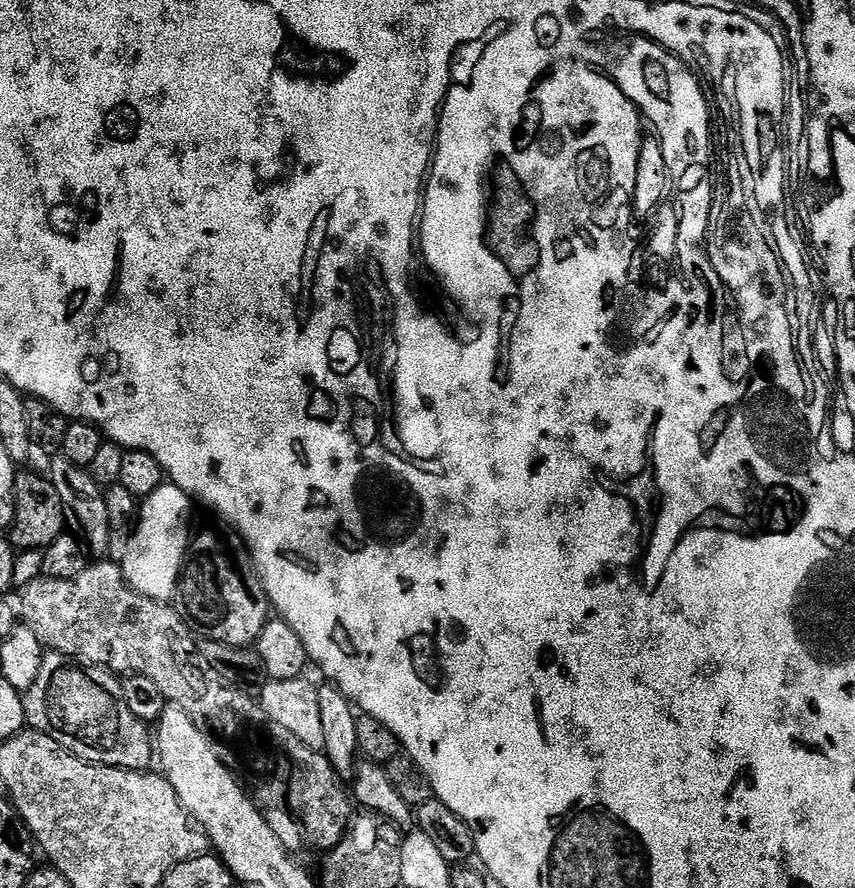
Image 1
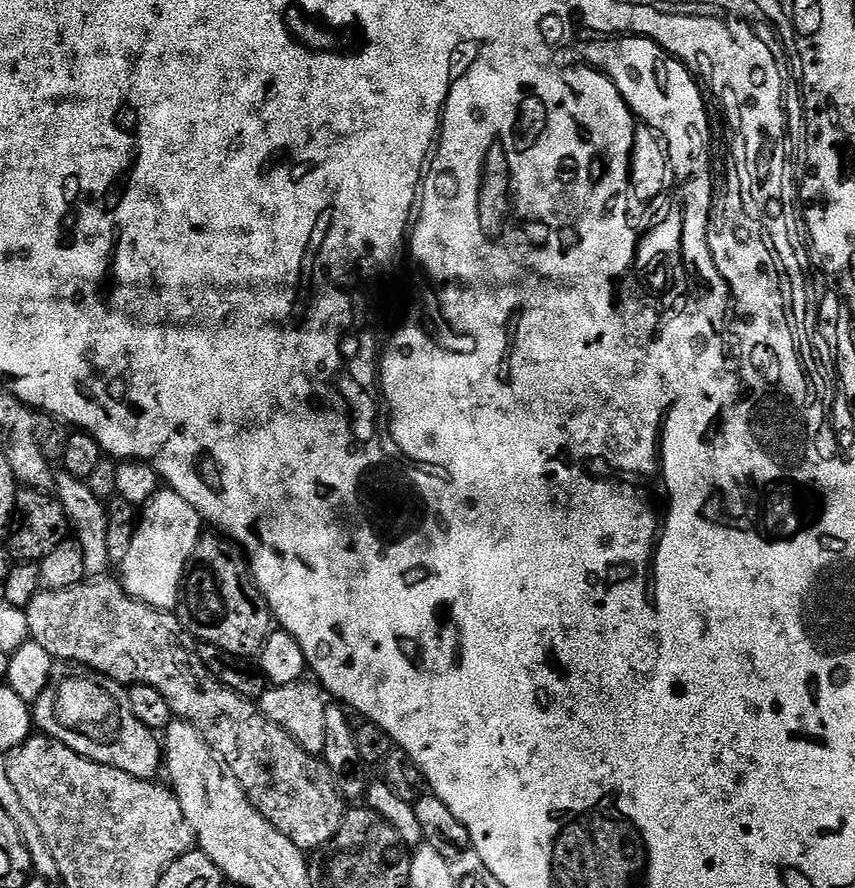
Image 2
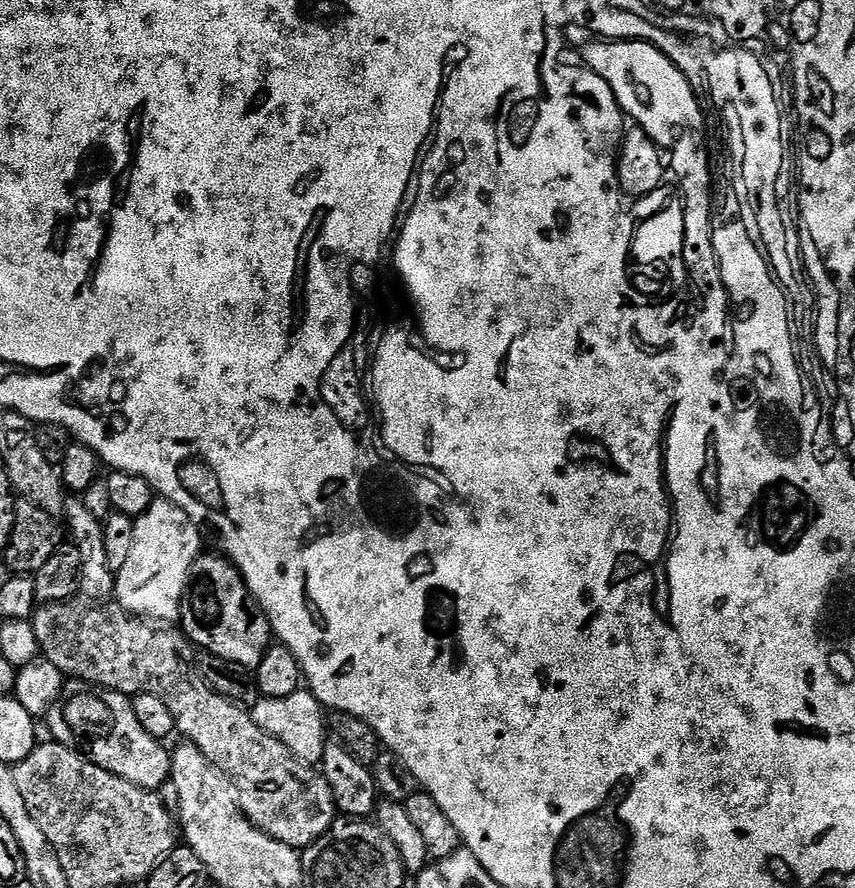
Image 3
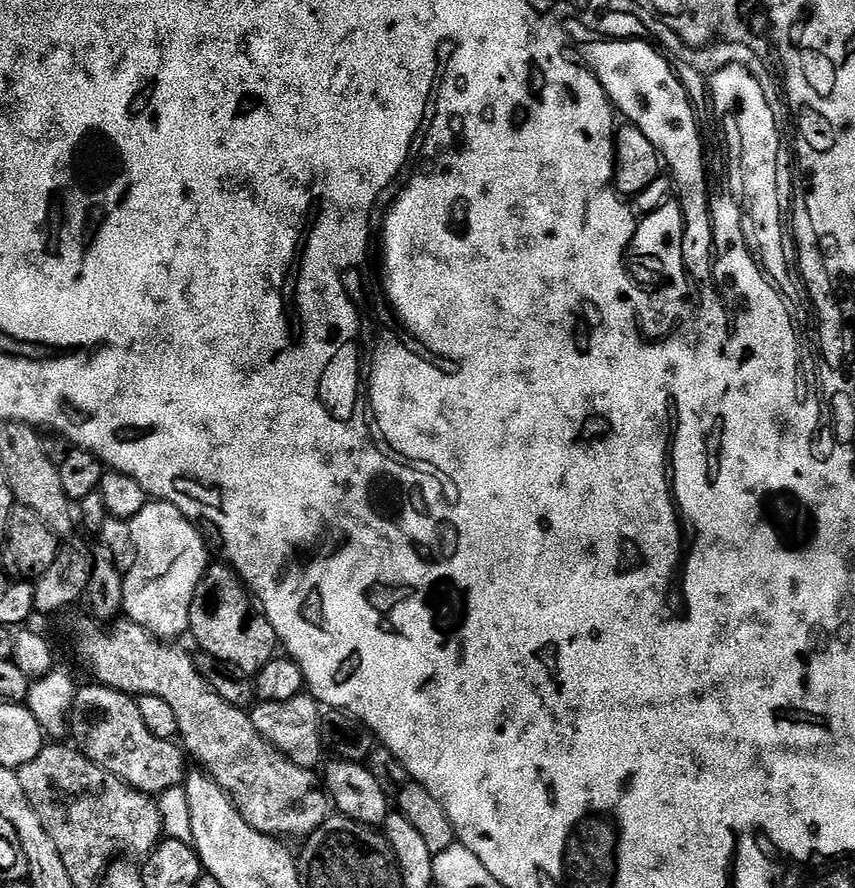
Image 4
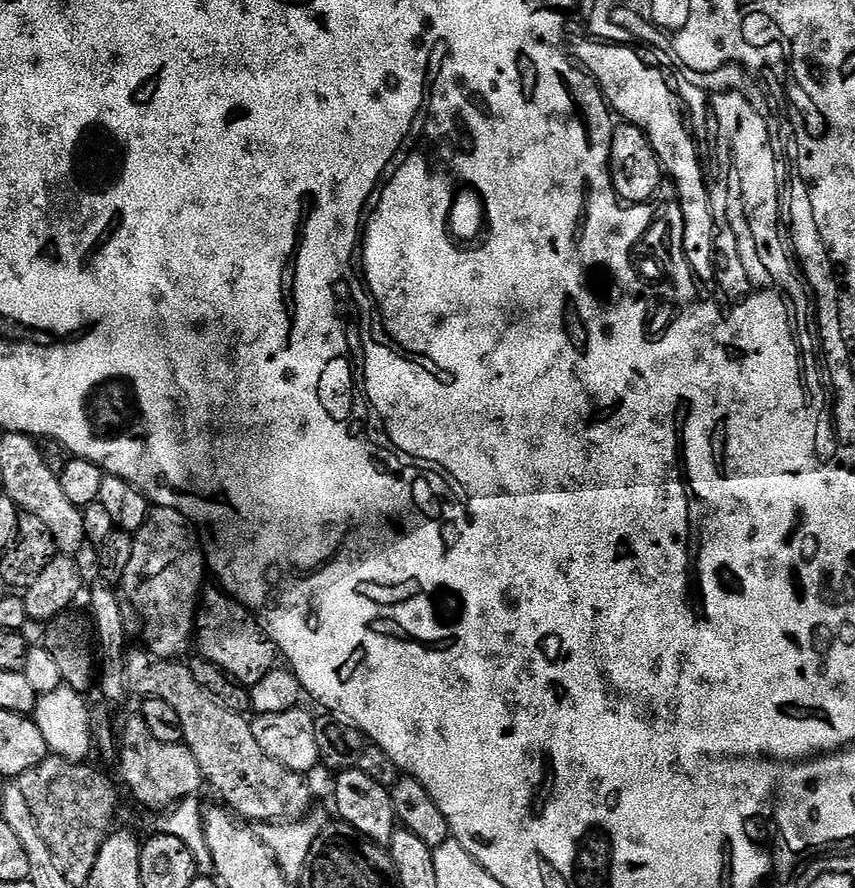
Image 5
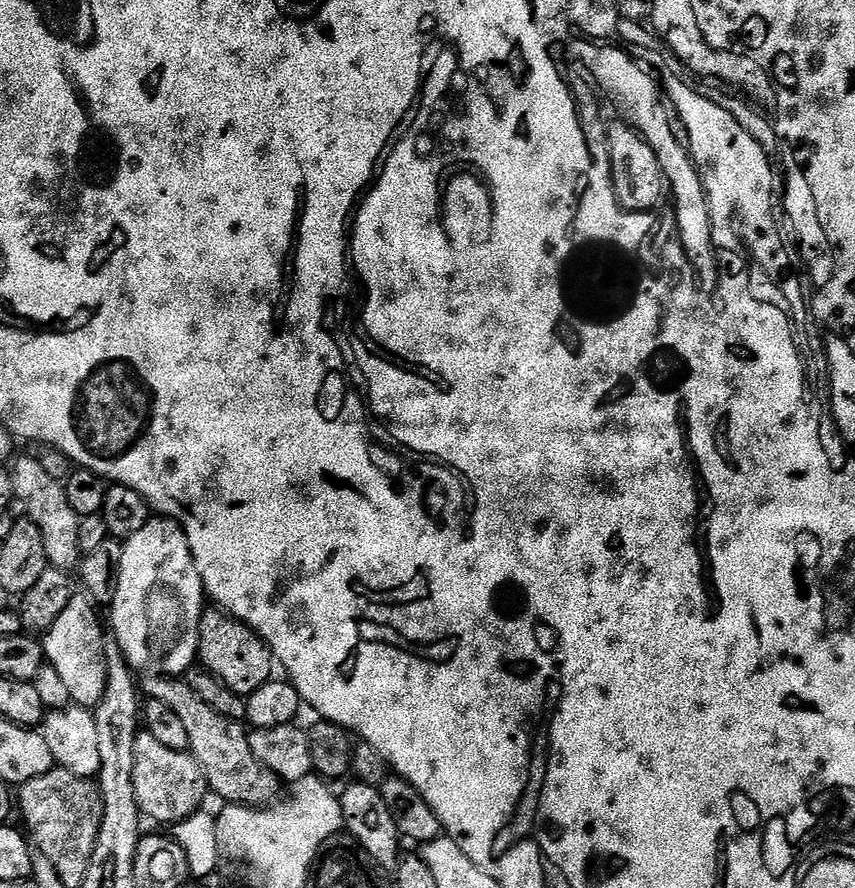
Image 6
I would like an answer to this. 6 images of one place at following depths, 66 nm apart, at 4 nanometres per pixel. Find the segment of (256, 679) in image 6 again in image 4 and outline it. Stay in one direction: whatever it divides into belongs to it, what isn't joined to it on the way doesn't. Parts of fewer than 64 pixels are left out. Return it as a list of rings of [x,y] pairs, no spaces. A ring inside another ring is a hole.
[[[224,562],[209,563],[204,577],[198,582],[194,598],[190,602],[188,632],[196,639],[195,647],[199,651],[218,658],[223,664],[229,664],[248,678],[255,677],[256,673],[262,670],[262,666],[266,666],[278,656],[274,626],[270,626],[264,613],[258,610],[240,577]]]

